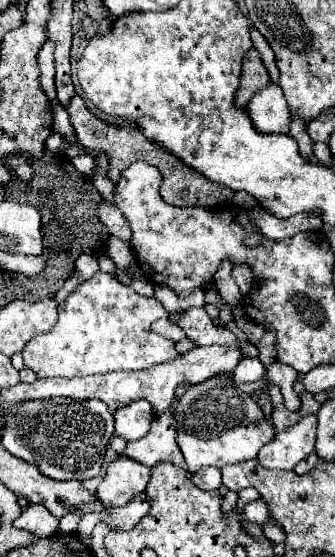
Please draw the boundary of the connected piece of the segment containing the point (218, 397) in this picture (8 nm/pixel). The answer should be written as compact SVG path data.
M231 374L213 376L203 384L189 386L177 402L175 420L177 446L183 452L187 468L191 472L205 466L223 468L227 464L257 458L261 446L275 438L273 426L267 416L249 394L241 392L235 386Z

